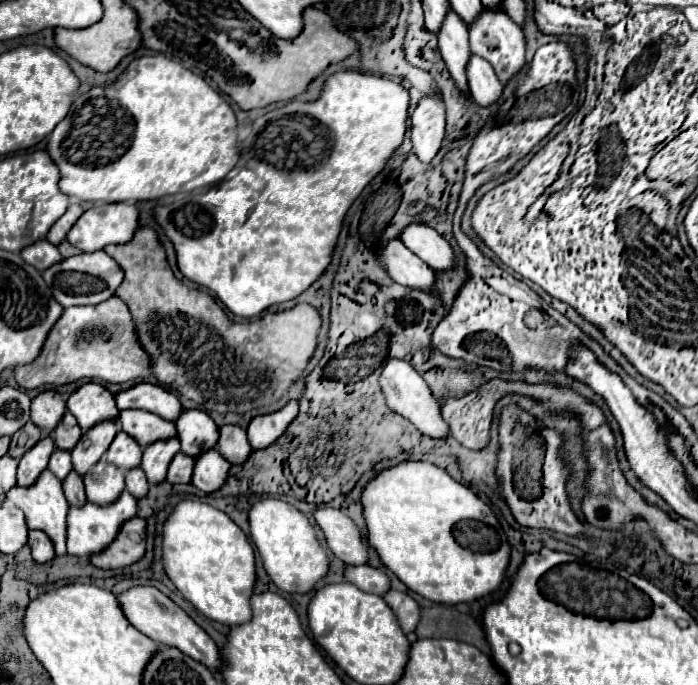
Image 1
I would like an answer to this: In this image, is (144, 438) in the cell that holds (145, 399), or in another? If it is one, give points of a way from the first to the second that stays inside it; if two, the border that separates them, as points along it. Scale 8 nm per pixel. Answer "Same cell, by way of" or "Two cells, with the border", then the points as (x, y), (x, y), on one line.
Two cells, with the border (121, 411), (129, 409), (146, 410), (146, 412), (152, 412), (152, 414), (158, 415), (160, 416), (160, 418), (163, 418), (168, 422), (175, 423)

